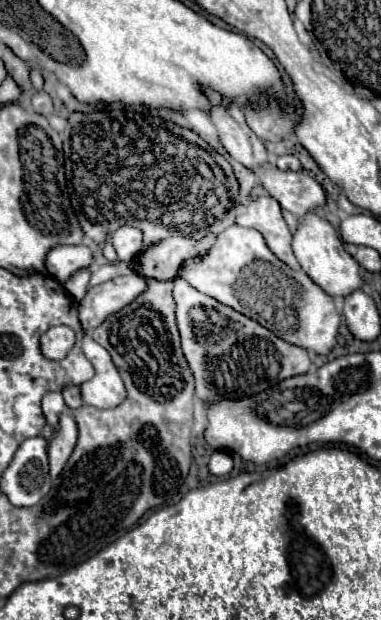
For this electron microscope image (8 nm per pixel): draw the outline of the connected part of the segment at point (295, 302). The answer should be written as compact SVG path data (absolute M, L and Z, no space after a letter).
M232 225L222 231L204 255L182 263L178 277L186 279L200 293L262 323L288 343L316 353L328 353L336 343L340 315L336 313L334 299L314 285L304 271L290 271L268 249L262 233L252 227Z

